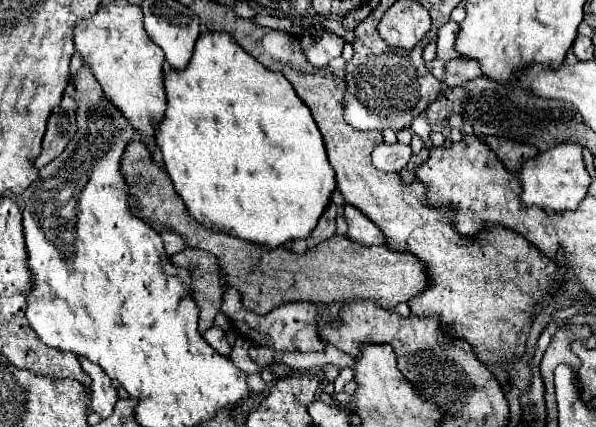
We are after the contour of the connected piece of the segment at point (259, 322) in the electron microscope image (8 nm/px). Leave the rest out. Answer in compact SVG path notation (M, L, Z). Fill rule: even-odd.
M228 288L224 292L220 310L256 346L266 346L266 348L272 348L276 352L294 352L294 350L296 352L322 352L326 348L326 344L322 340L318 340L318 334L314 332L316 330L314 316L316 316L316 310L318 310L316 304L306 304L306 302L282 304L282 306L274 308L272 312L268 312L264 316L258 316L258 314L252 314L248 310L244 310L244 306L240 302L240 294L234 288Z

